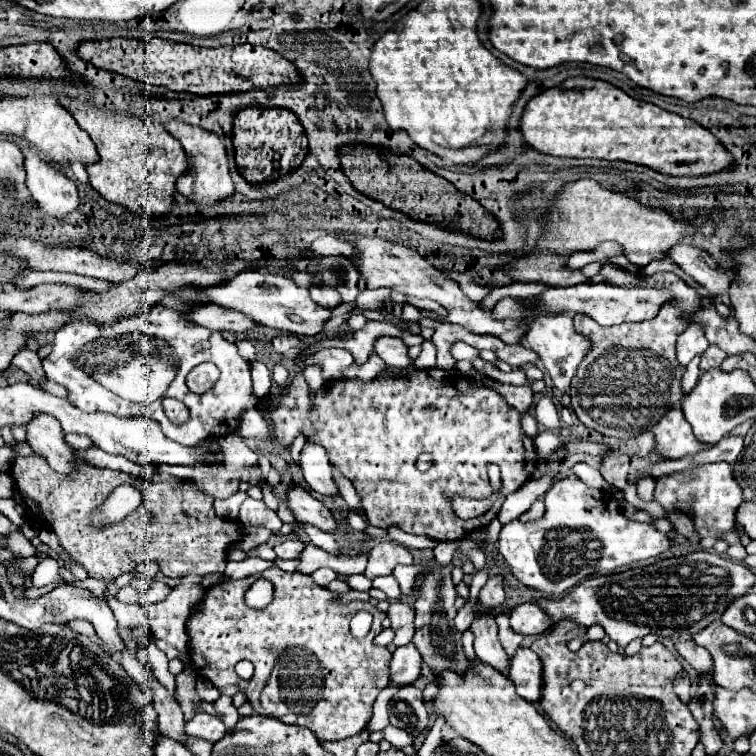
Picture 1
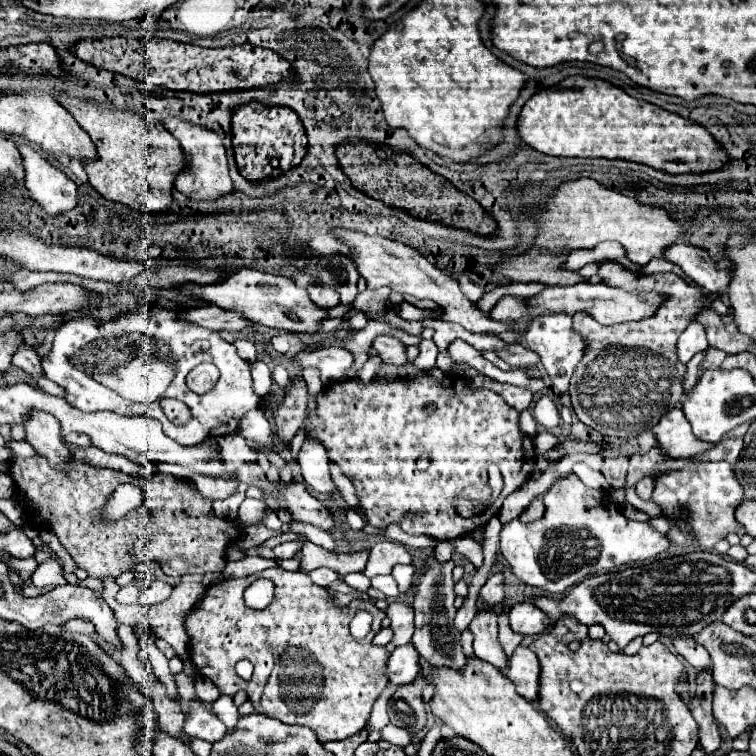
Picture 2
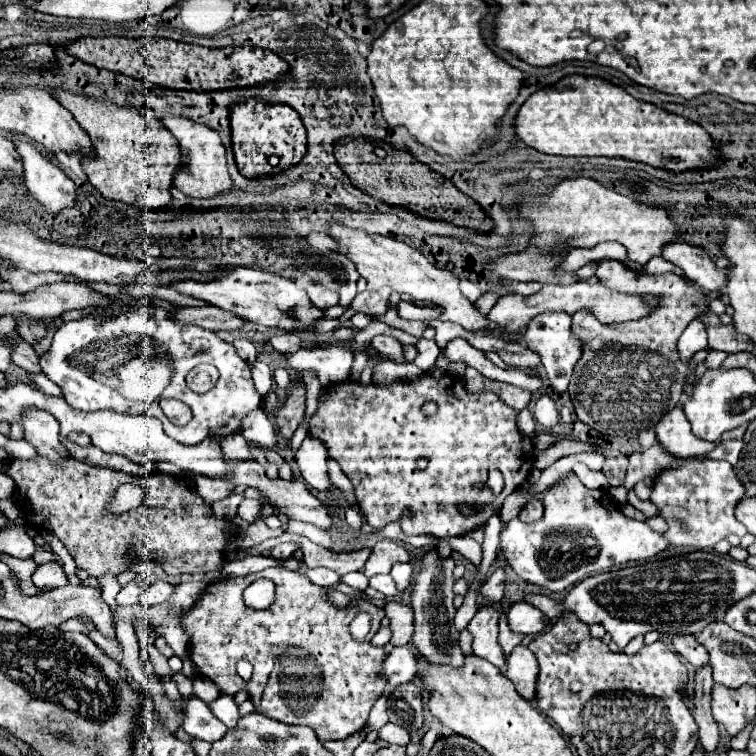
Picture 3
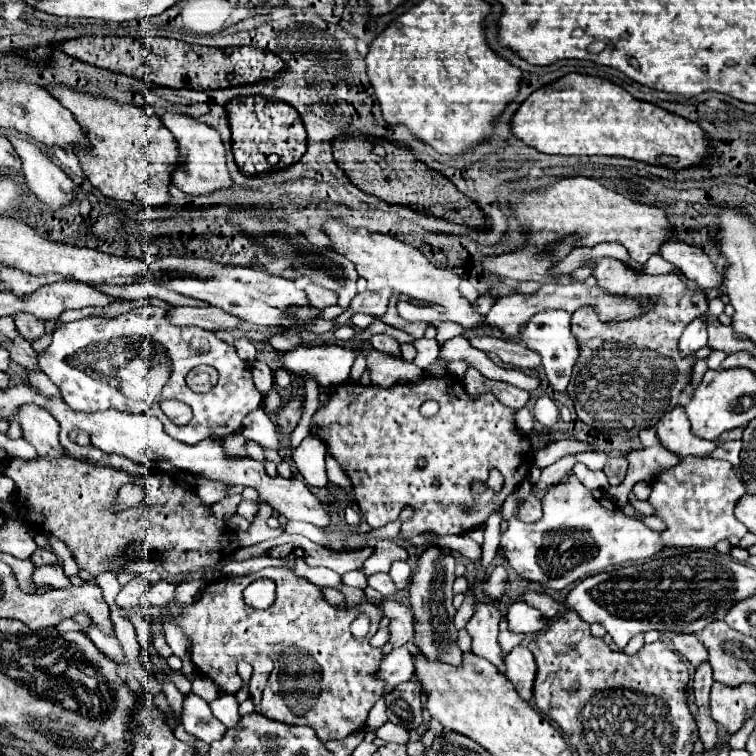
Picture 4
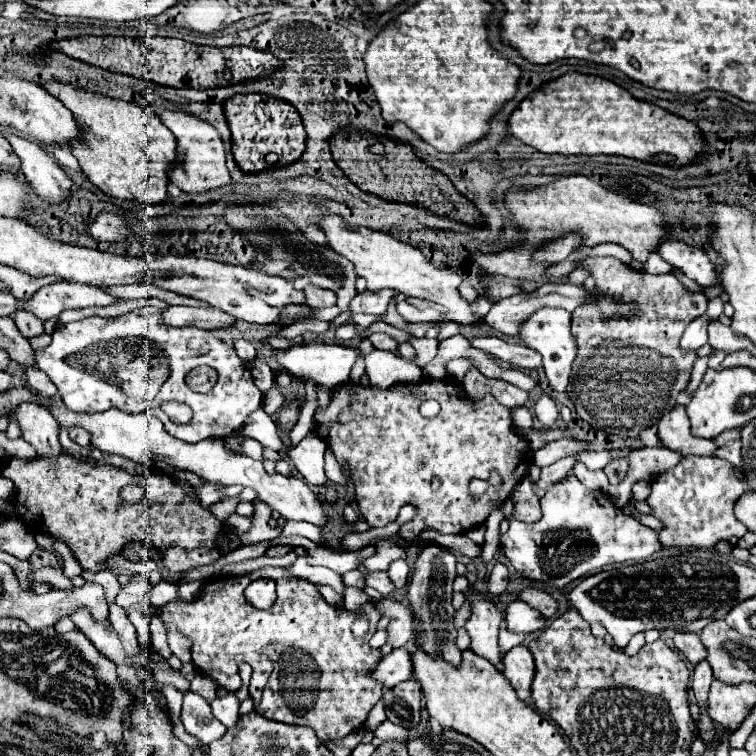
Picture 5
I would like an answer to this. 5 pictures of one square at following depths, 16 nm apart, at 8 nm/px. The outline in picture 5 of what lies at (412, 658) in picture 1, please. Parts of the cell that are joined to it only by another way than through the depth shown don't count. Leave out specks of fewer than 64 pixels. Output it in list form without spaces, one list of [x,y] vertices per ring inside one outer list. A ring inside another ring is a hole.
[[[402,646],[402,648],[394,648],[390,654],[386,654],[380,664],[376,666],[376,670],[372,672],[374,680],[382,682],[386,688],[394,688],[396,684],[410,680],[414,672],[412,666],[412,652],[410,646]]]

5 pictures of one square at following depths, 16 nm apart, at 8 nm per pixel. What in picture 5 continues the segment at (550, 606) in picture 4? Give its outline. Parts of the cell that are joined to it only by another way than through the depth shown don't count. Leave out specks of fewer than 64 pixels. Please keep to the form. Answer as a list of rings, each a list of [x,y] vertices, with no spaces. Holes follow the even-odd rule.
[[[524,590],[520,594],[520,600],[530,604],[532,608],[536,608],[538,612],[542,612],[544,618],[552,618],[556,614],[556,610],[558,610],[558,602],[550,594],[546,594],[542,590]]]

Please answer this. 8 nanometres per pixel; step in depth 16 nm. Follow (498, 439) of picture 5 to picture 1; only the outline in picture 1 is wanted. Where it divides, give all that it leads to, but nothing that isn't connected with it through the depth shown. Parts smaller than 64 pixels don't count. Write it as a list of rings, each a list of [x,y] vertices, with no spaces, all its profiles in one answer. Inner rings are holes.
[[[430,368],[430,370],[420,370],[404,376],[382,374],[370,382],[332,380],[324,384],[318,392],[312,392],[302,372],[298,372],[292,376],[292,382],[280,392],[278,400],[274,402],[262,400],[258,410],[270,416],[274,424],[272,436],[278,440],[282,448],[290,448],[294,438],[302,434],[306,436],[308,442],[320,444],[326,450],[330,464],[338,466],[342,476],[346,476],[354,484],[358,496],[362,498],[366,518],[372,526],[380,526],[380,528],[398,526],[408,534],[422,534],[438,542],[460,540],[468,536],[472,530],[480,530],[488,526],[490,520],[496,518],[504,498],[510,492],[522,488],[522,484],[530,480],[538,462],[538,454],[532,440],[522,432],[520,412],[508,406],[502,400],[502,396],[492,388],[478,386],[470,376],[456,370]],[[424,452],[434,454],[436,462],[428,472],[418,472],[414,462]],[[488,464],[498,464],[500,468],[502,488],[498,492],[498,500],[488,514],[472,520],[460,520],[450,510],[446,496],[460,494],[468,498],[488,498],[494,492],[490,488],[490,480],[486,474]]]

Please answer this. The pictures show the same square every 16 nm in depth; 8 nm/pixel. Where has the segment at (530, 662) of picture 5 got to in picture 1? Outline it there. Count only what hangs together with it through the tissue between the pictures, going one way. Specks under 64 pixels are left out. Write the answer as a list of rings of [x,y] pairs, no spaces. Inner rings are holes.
[[[518,648],[516,656],[510,660],[508,670],[510,680],[516,686],[520,698],[528,702],[538,702],[542,696],[542,664],[536,652],[530,648]]]

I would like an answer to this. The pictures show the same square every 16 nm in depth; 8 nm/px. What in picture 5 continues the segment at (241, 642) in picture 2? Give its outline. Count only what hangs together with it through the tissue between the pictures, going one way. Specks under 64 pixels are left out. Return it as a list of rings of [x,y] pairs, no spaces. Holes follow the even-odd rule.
[[[250,576],[214,578],[204,586],[204,592],[194,602],[166,604],[162,620],[166,626],[178,628],[192,640],[190,652],[196,668],[228,692],[236,692],[242,686],[238,662],[248,662],[254,668],[254,684],[250,690],[256,712],[260,710],[262,692],[270,674],[274,674],[274,680],[278,678],[284,682],[282,690],[300,690],[300,696],[294,698],[294,706],[276,706],[276,714],[272,716],[274,720],[310,726],[322,742],[344,738],[362,728],[370,708],[382,698],[384,690],[378,680],[370,678],[372,668],[382,660],[382,652],[368,644],[382,612],[372,604],[362,606],[368,608],[370,632],[364,640],[358,640],[354,638],[350,624],[358,618],[362,608],[358,612],[348,612],[344,608],[330,606],[312,582],[304,578],[282,578],[276,582],[276,602],[268,610],[258,610],[246,604],[242,594],[250,582]]]

